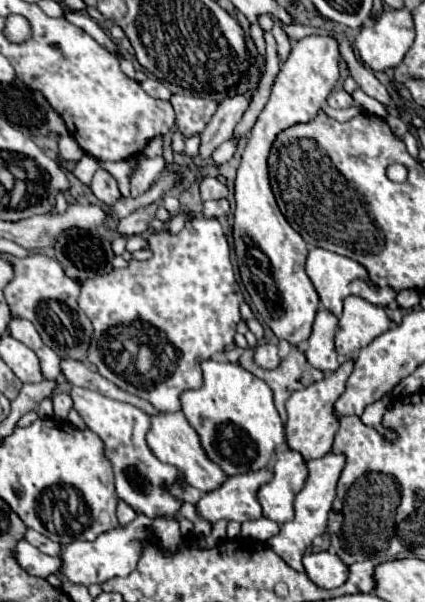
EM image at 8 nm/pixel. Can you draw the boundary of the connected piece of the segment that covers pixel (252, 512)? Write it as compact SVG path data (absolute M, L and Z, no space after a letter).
M263 469L263 471L251 471L247 475L235 475L231 479L225 479L217 489L205 493L201 497L201 501L195 505L195 511L201 519L209 521L209 523L217 523L221 519L227 519L227 521L251 521L251 519L257 519L261 517L261 507L259 507L259 501L257 501L257 489L267 483L267 479L271 479L271 471L269 469Z

